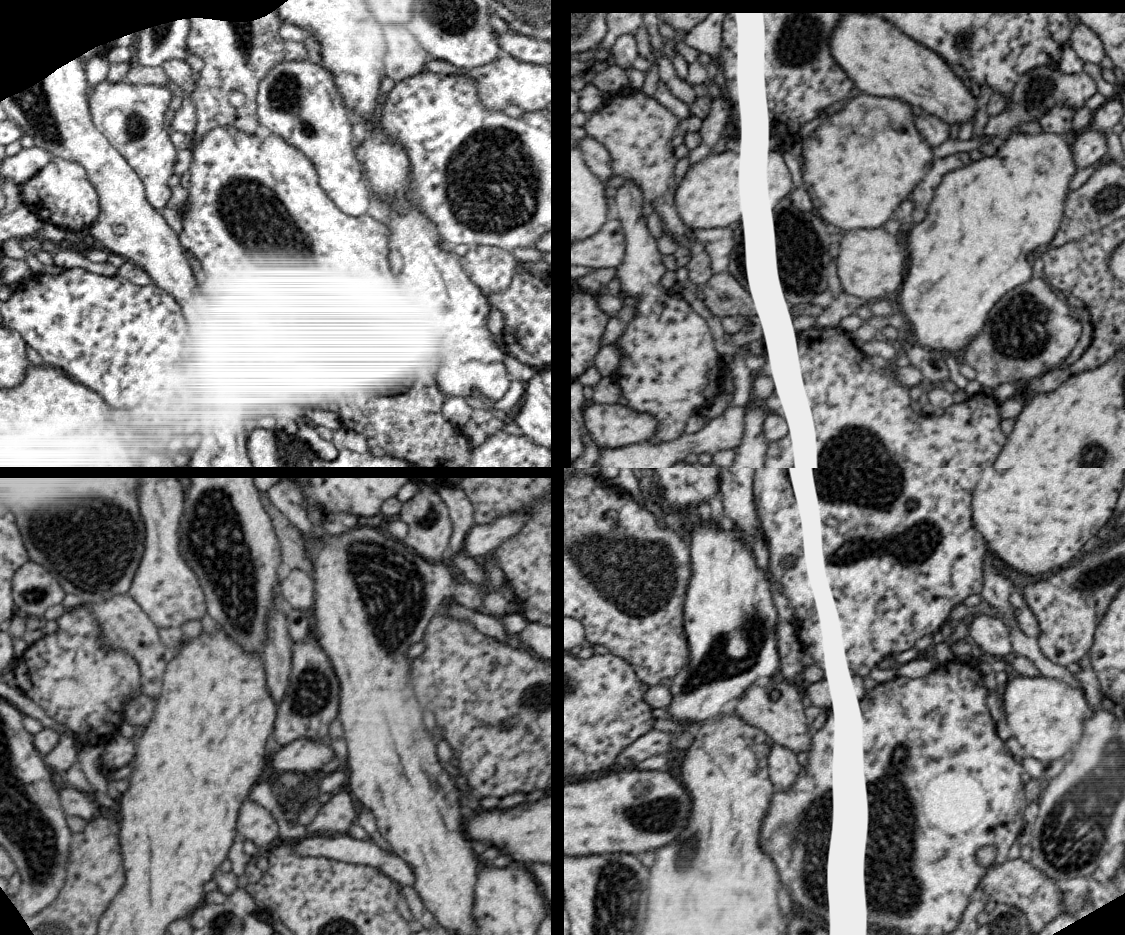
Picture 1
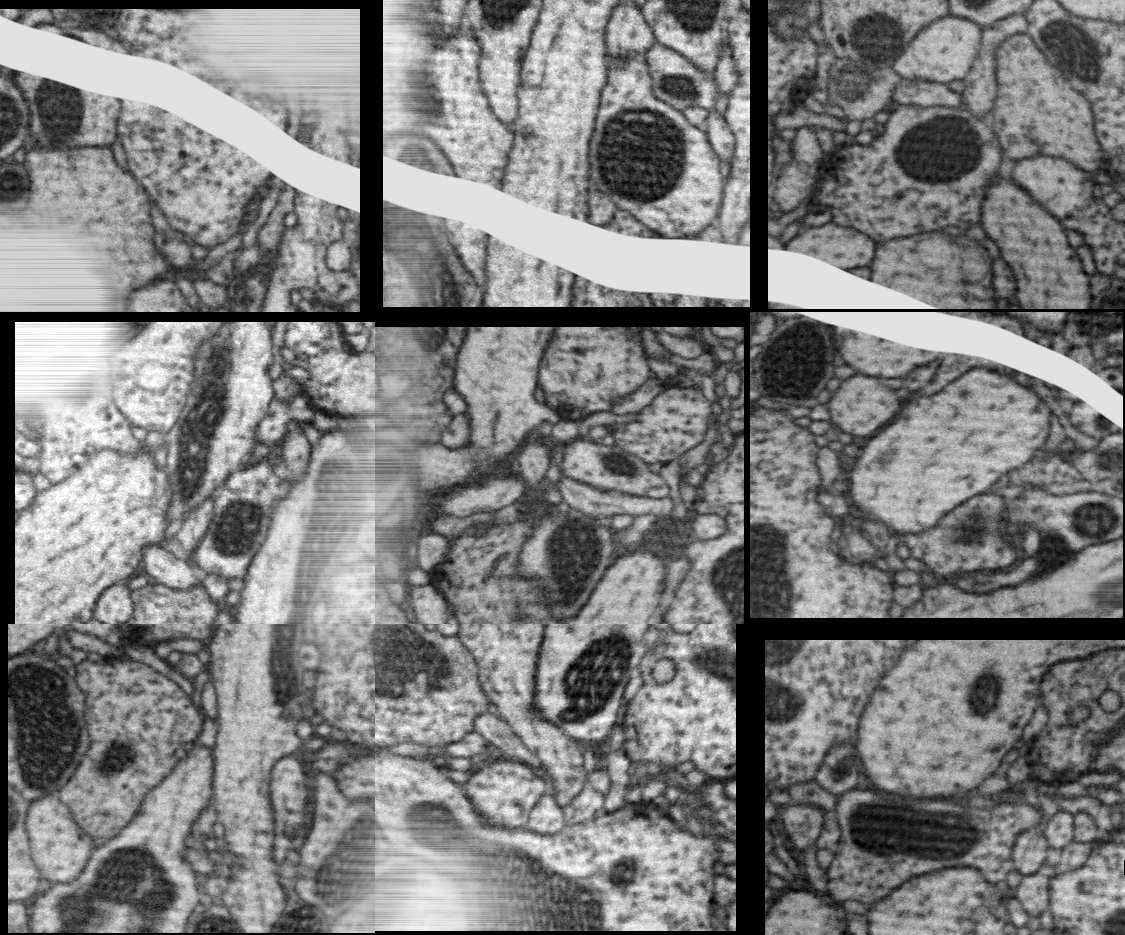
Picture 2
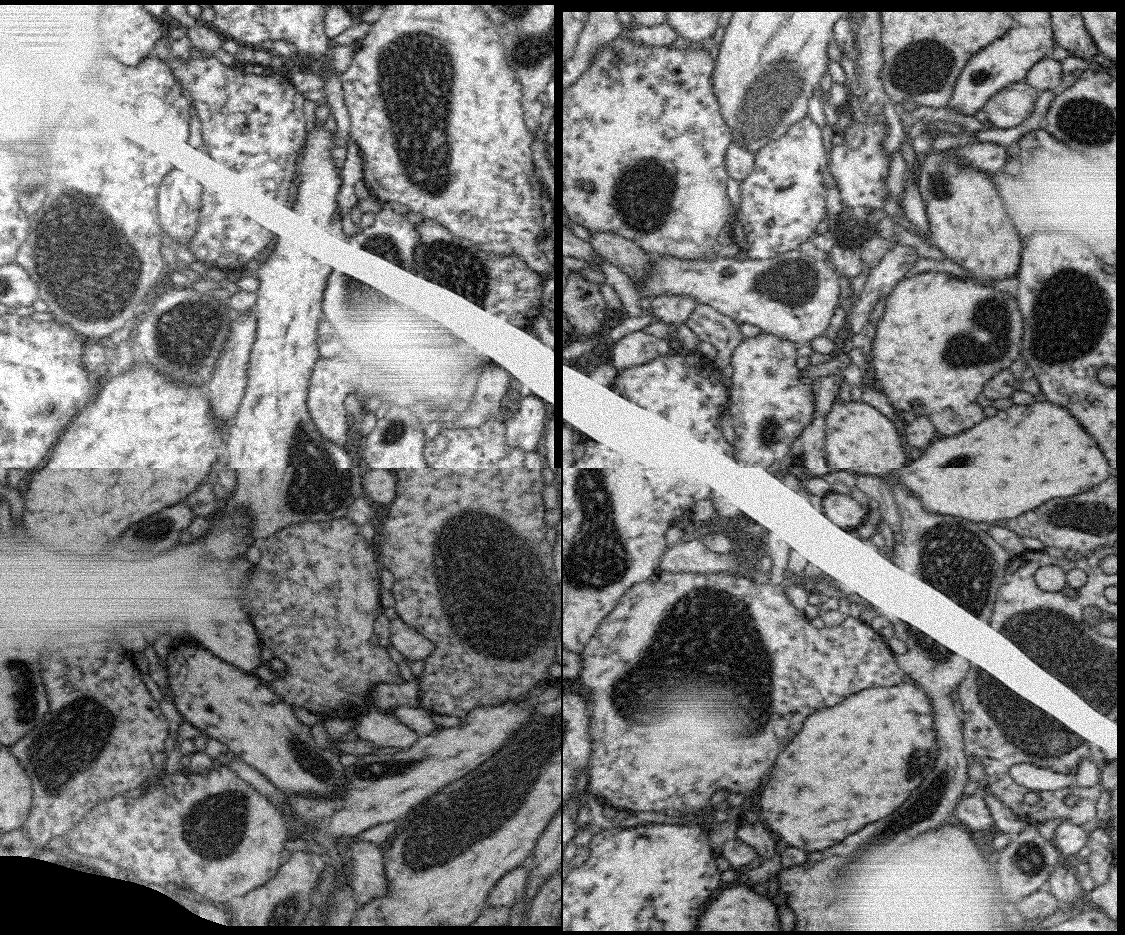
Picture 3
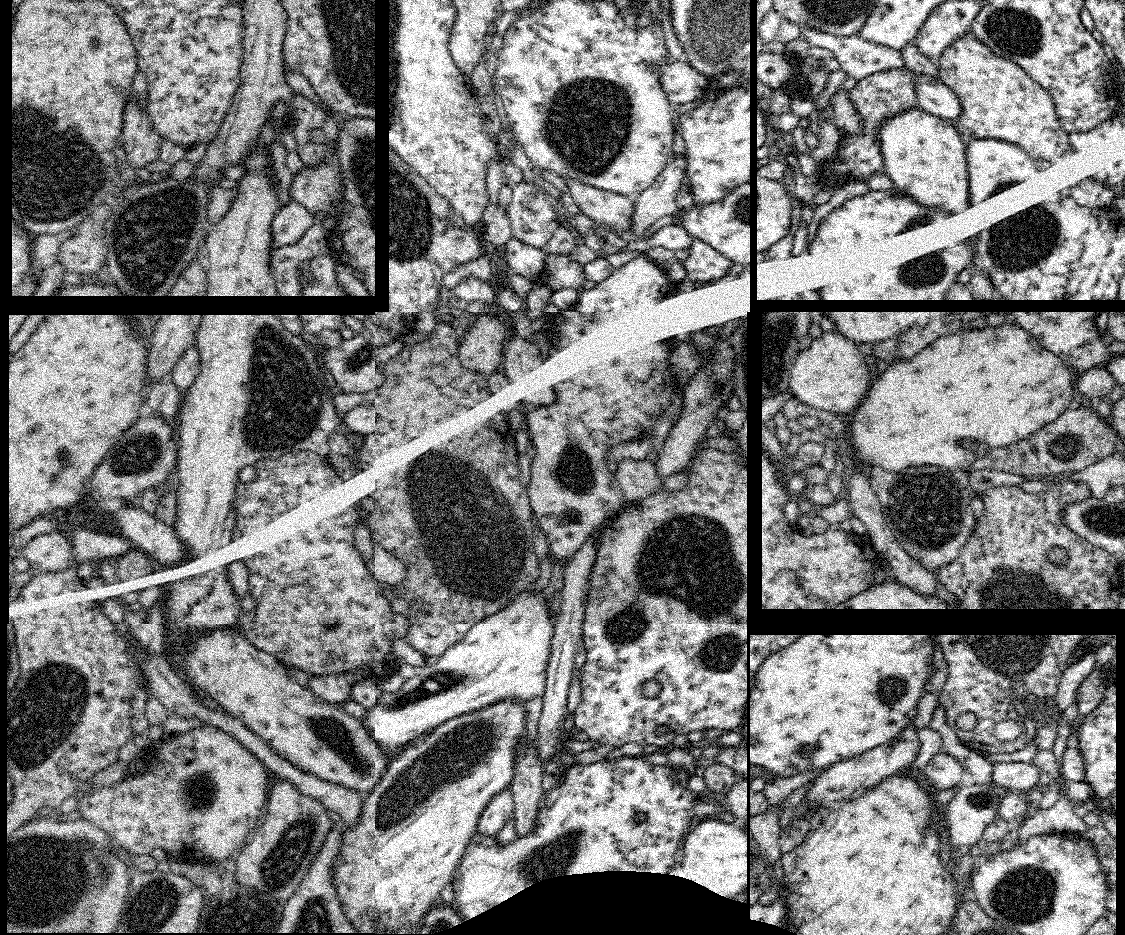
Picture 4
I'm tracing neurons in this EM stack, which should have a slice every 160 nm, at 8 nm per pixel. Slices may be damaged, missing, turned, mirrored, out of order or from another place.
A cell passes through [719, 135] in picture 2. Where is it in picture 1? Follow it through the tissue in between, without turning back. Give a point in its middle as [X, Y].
[596, 156]

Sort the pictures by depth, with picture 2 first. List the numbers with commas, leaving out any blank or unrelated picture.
2, 1, 4, 3

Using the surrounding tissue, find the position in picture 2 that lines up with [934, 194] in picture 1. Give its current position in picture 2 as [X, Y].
[957, 378]

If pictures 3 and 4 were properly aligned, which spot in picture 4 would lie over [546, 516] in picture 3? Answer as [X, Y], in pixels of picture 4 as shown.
[515, 448]

